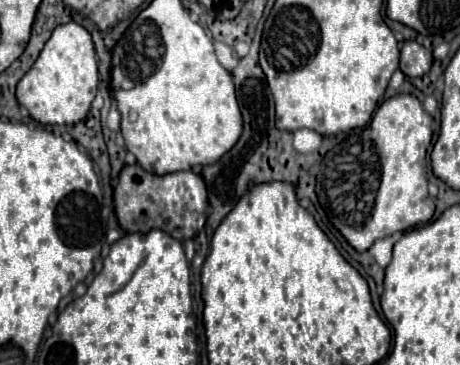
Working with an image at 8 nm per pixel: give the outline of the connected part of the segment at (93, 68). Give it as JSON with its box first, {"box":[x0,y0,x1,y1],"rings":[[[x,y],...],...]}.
{"box":[16,23,98,125],"rings":[[[78,23],[58,25],[46,41],[40,57],[16,87],[18,103],[30,111],[30,117],[42,125],[76,125],[88,117],[98,91],[98,59],[90,33]]]}

